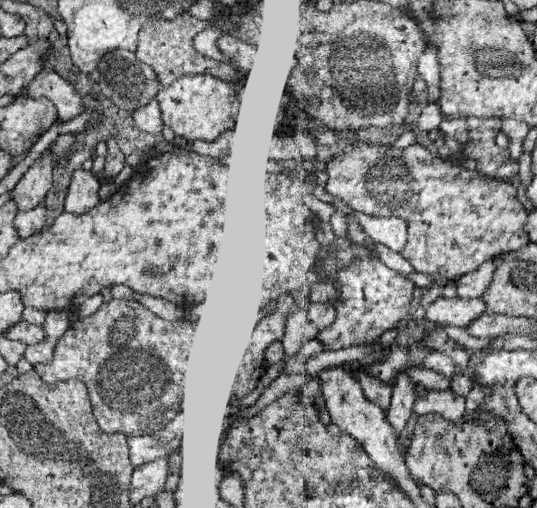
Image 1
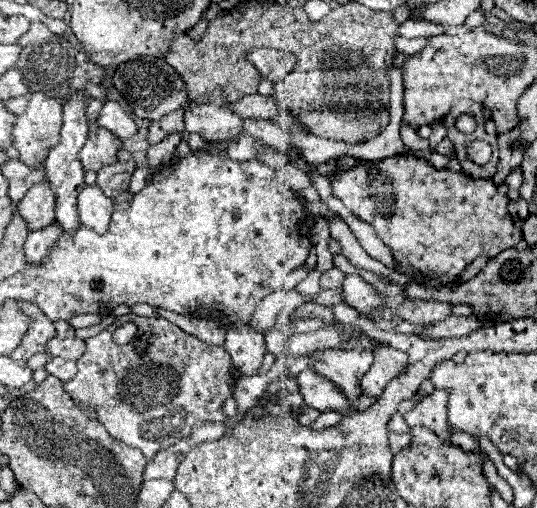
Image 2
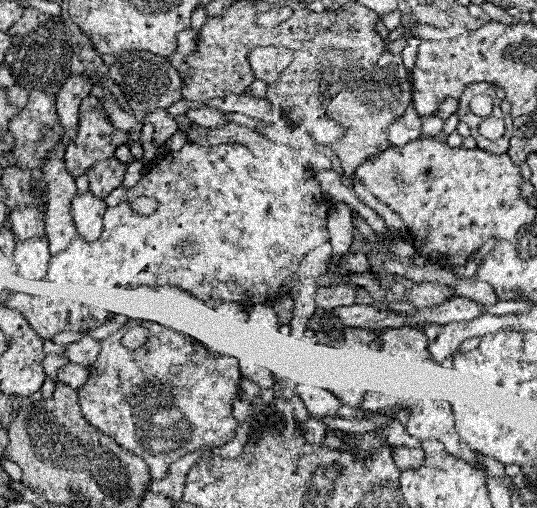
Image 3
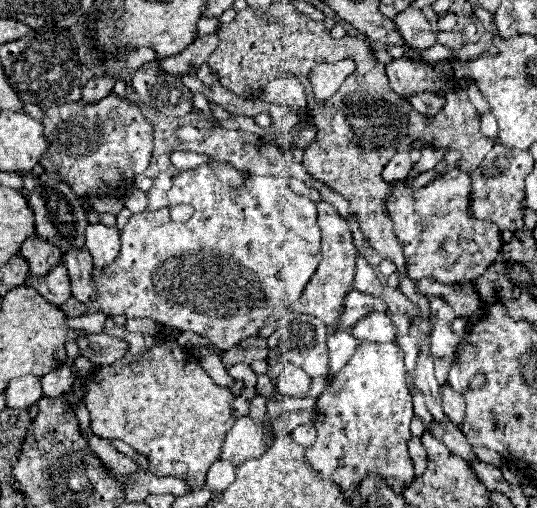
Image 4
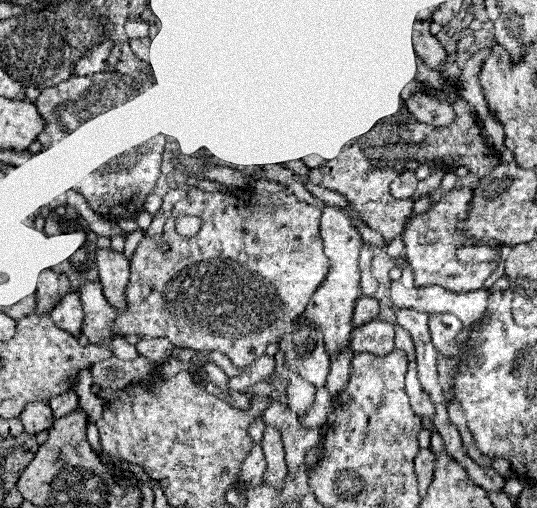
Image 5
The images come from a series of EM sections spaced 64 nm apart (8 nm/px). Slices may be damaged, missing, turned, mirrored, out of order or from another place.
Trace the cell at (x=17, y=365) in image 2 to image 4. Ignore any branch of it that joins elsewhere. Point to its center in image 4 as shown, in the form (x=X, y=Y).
(x=24, y=392)

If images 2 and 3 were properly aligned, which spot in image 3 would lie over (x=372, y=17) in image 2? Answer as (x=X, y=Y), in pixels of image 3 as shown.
(x=364, y=12)

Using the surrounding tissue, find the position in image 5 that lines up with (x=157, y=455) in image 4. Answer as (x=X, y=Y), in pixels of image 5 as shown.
(x=169, y=479)

